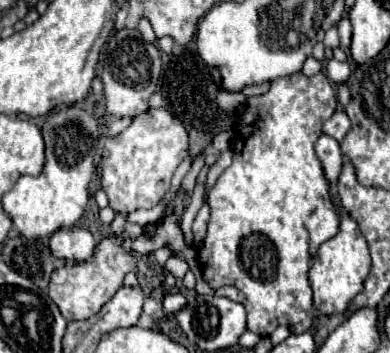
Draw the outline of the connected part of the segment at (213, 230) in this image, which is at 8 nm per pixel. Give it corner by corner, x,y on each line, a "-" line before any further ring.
294,73
274,79
266,93
246,99
236,125
232,165
208,193
212,217
206,239
198,249
202,277
212,289
234,285
246,295
248,329
260,337
272,335
280,325
286,325
292,333
306,333
312,327
313,293
308,285
310,259
320,243
338,233
338,213
330,203
328,181
314,155
314,141
322,135
322,125
332,117
336,105
336,91
324,73
314,77

